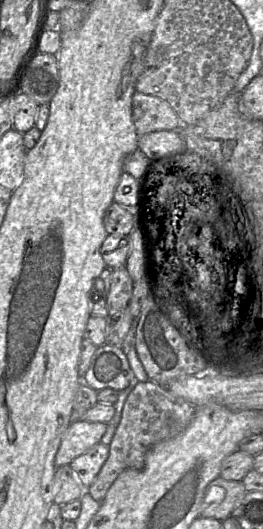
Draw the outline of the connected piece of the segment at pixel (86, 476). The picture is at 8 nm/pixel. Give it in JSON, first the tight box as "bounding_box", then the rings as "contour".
{"bounding_box":[69,442,109,488],"contour":[[[99,442],[69,464],[79,483],[87,488],[94,481],[109,455],[109,445]]]}

